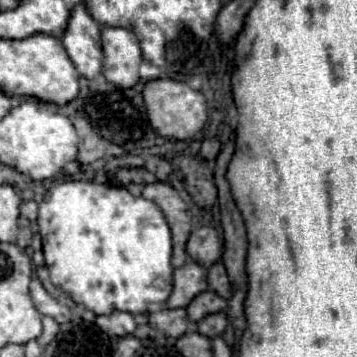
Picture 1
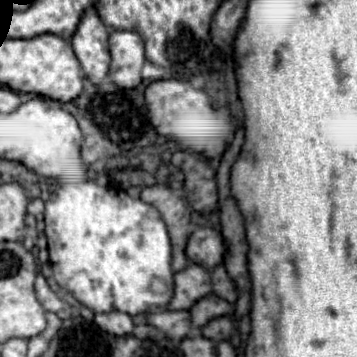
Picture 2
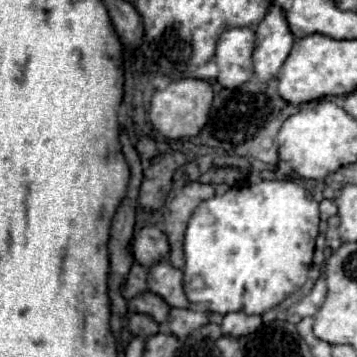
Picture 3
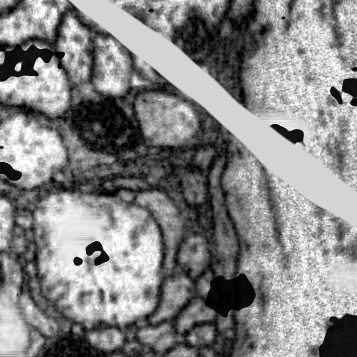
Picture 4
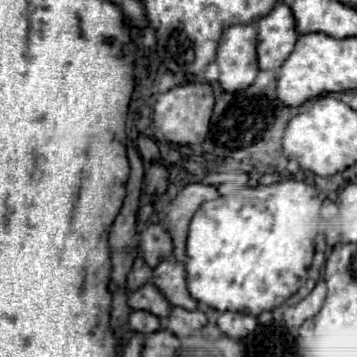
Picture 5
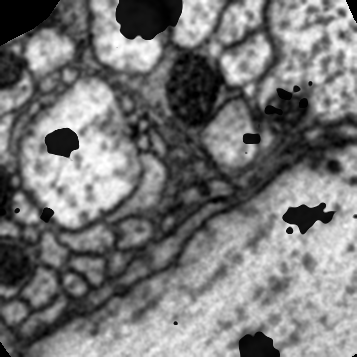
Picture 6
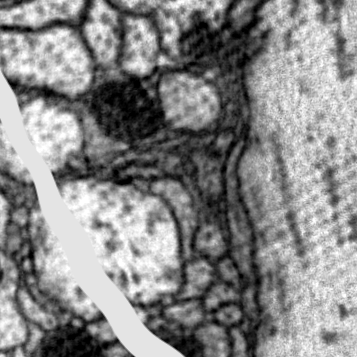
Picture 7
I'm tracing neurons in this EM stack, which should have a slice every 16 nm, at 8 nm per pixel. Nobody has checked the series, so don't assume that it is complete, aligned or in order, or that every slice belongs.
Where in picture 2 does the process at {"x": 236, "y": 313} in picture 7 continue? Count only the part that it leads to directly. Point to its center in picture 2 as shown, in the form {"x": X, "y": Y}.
{"x": 220, "y": 329}

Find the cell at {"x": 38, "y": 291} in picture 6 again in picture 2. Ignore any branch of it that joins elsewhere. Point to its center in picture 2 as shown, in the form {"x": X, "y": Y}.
{"x": 200, "y": 352}

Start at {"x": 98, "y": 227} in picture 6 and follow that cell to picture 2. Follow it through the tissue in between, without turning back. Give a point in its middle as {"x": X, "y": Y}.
{"x": 194, "y": 282}

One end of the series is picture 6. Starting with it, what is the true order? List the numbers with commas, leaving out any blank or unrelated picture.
6, 5, 4, 7, 1, 3, 2

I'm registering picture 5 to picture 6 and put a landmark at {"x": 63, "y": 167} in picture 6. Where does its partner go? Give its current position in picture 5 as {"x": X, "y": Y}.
{"x": 251, "y": 265}

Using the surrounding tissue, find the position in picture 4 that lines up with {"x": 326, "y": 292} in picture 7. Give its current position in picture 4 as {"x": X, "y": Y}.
{"x": 311, "y": 306}

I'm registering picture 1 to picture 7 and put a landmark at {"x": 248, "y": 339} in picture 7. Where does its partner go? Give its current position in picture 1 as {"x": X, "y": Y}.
{"x": 231, "y": 349}

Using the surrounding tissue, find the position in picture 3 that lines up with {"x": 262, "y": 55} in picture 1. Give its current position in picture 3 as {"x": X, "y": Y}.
{"x": 94, "y": 55}

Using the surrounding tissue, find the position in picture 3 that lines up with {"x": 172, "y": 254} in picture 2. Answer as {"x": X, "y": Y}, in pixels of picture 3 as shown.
{"x": 182, "y": 251}

